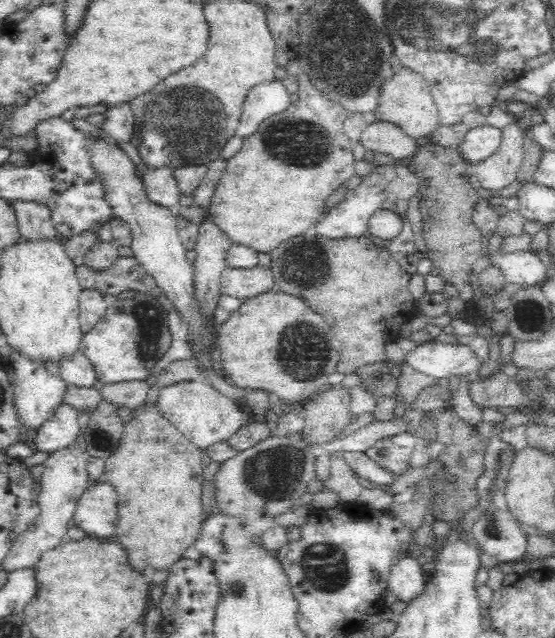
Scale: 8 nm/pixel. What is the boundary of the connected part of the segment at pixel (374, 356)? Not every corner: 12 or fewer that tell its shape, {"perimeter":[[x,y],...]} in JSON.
{"perimeter":[[371,236],[270,251],[281,292],[335,329],[336,371],[384,360],[417,300]]}

